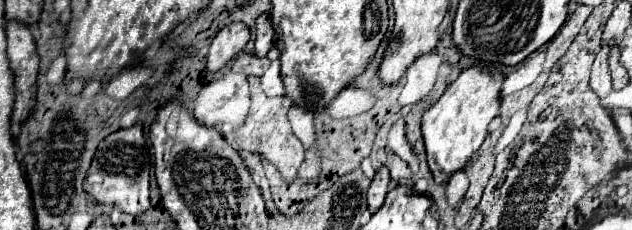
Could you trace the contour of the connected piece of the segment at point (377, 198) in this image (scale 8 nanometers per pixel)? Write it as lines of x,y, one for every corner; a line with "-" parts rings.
382,166
376,170
376,176
374,176
370,190
368,190
368,210
370,212
376,212
384,204
384,198
388,194
388,186
390,186
390,174
388,174
388,168

